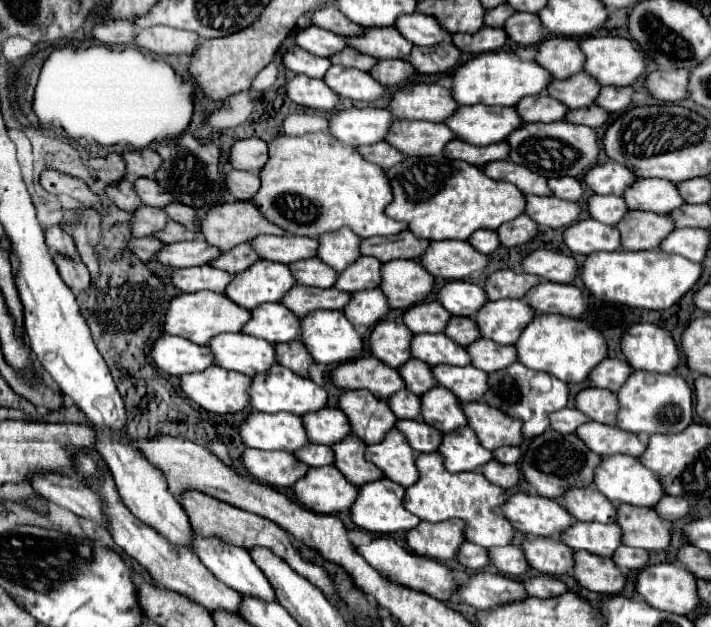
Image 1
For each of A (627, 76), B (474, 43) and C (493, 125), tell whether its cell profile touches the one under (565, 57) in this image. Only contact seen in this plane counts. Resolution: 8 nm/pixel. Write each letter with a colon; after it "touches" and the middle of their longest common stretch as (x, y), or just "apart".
A: touches (582, 52)
B: apart
C: apart

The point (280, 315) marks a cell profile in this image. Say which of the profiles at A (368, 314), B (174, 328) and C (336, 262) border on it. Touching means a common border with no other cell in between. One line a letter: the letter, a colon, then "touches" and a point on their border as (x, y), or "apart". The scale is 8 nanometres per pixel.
A: apart
B: touches (246, 321)
C: apart

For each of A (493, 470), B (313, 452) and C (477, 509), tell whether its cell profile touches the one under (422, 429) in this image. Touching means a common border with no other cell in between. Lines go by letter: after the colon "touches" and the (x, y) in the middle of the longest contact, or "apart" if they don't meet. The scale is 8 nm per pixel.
A: apart
B: apart
C: touches (426, 452)

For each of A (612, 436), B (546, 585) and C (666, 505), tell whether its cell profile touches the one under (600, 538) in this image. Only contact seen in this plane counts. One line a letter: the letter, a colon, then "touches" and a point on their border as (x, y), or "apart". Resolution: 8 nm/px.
A: apart
B: apart
C: apart

